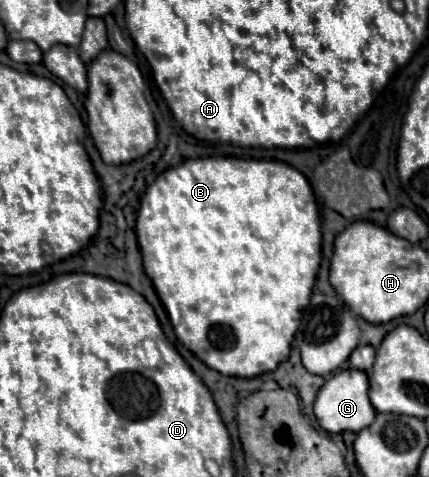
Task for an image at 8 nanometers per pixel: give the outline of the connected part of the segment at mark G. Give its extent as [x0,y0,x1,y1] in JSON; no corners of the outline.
[314,368,376,432]

